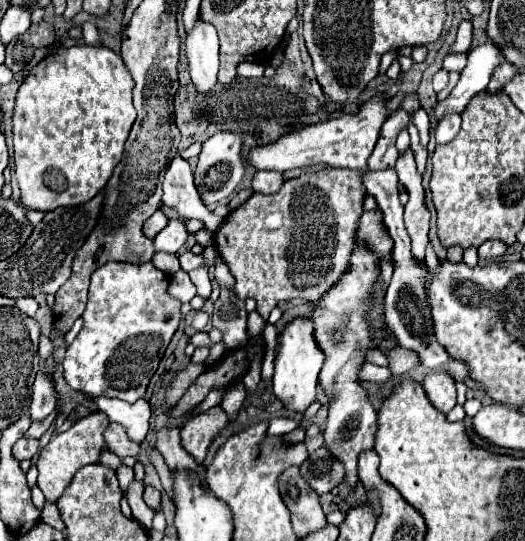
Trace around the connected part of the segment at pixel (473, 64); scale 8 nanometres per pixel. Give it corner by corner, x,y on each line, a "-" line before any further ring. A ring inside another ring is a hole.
487,39
487,43
475,47
467,53
467,67
461,71
461,79
445,101
439,101
435,107
435,119
439,121
447,111
461,113
469,99
487,89
487,83
493,77
493,71
505,61
503,51
495,41

